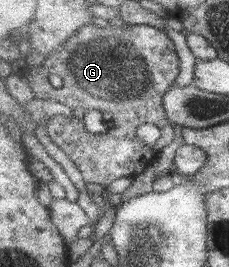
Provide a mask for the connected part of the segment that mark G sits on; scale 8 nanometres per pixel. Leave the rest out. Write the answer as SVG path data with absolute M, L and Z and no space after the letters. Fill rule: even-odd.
M88 23L78 33L71 36L60 51L54 51L45 58L40 67L34 70L27 69L24 78L32 87L35 98L60 102L71 109L73 116L55 116L46 124L50 138L77 164L82 171L87 183L100 184L102 187L110 186L114 180L124 177L138 176L148 166L157 160L163 148L170 146L176 139L174 126L166 117L163 98L175 86L180 76L180 58L174 50L174 42L166 36L164 31L150 25L130 25L128 28L115 27L114 25L101 27ZM56 75L62 79L63 86L54 88L48 76ZM97 110L105 117L103 122L107 126L104 134L92 134L84 126L84 114ZM146 124L156 124L162 129L162 138L158 144L144 144L136 136L136 128Z

